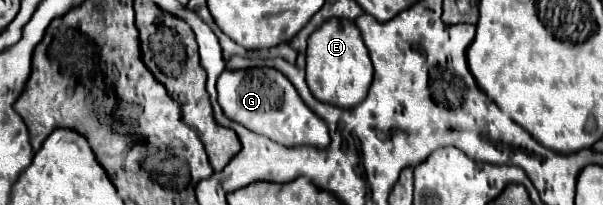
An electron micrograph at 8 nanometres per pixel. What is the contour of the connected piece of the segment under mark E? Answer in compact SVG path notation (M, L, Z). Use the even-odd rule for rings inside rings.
M330 18L308 38L306 82L320 102L340 108L358 106L358 102L366 98L372 82L372 60L354 22L346 18Z

